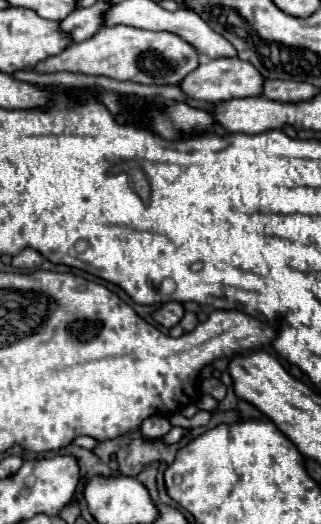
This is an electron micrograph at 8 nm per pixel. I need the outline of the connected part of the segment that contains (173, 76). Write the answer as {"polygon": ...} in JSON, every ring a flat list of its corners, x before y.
{"polygon":[[133,26,101,28,95,36,85,42,67,46,61,54,35,64,35,72,81,72,89,76,109,76,121,82,139,84,179,84,199,64,197,50,171,32,153,32]]}

